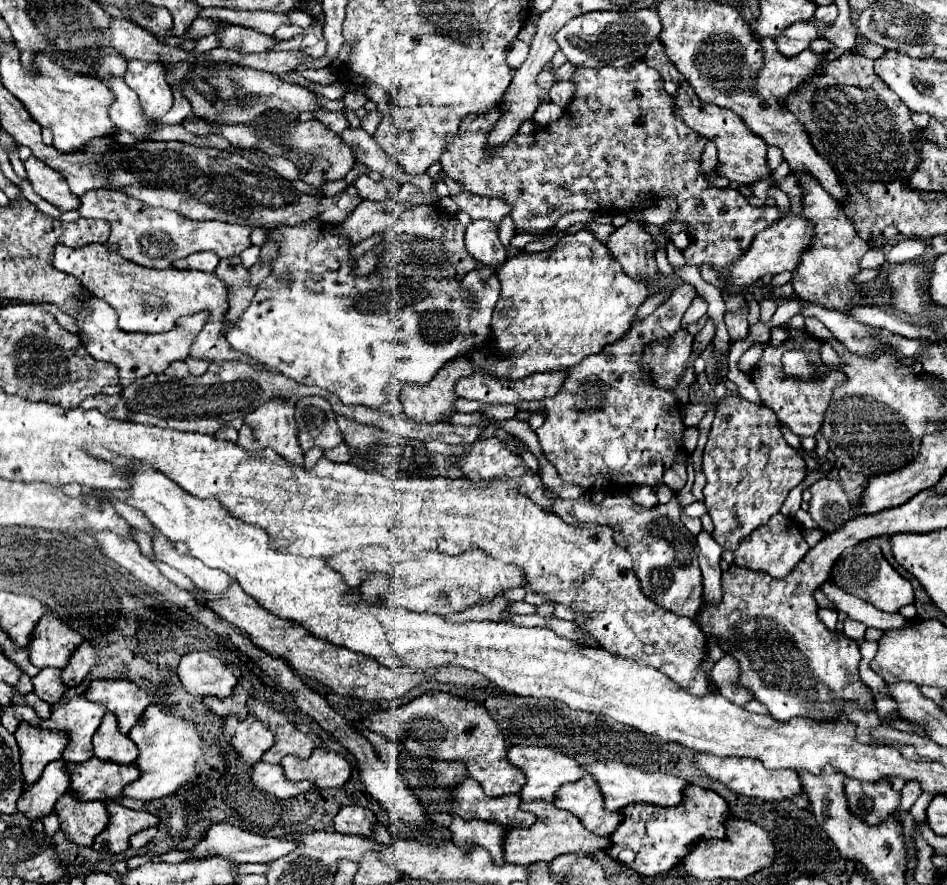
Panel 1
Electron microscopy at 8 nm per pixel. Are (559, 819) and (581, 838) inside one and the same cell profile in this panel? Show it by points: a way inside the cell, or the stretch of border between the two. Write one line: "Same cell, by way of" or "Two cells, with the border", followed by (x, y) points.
Same cell, by way of (553, 824)

